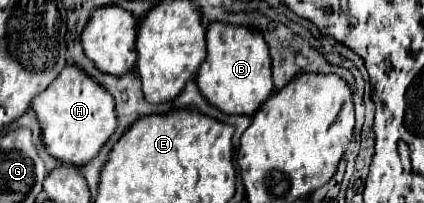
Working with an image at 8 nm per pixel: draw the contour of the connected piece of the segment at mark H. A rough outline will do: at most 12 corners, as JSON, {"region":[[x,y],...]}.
{"region":[[66,65],[32,101],[46,151],[82,167],[116,129],[114,97]]}

